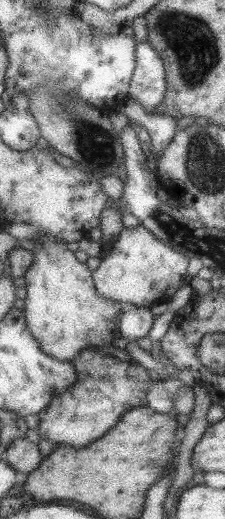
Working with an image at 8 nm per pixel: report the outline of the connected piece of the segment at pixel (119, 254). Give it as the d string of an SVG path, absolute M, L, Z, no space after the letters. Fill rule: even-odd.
M140 224L132 228L122 227L122 230L116 236L116 240L108 243L107 246L107 252L104 258L100 259L100 265L91 272L97 296L103 299L130 303L140 307L150 307L154 302L169 300L178 289L189 285L191 277L186 273L188 258L158 240L150 230L146 230Z

